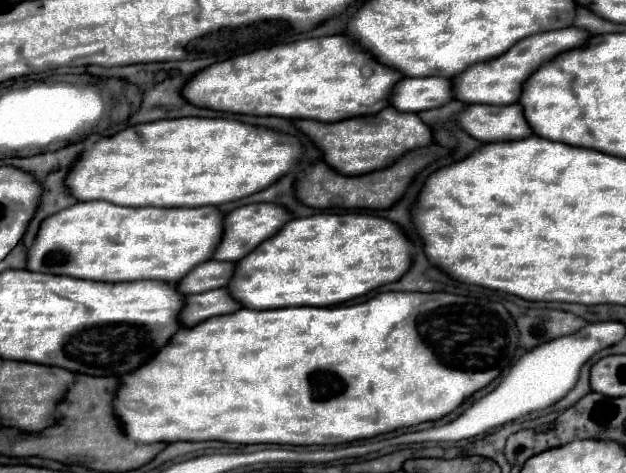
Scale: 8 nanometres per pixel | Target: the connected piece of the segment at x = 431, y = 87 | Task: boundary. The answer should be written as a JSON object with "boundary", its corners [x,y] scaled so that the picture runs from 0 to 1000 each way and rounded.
{"boundary":[[[642,165],[626,186],[623,224],[636,237],[690,233],[722,211],[722,173],[716,165]]]}

